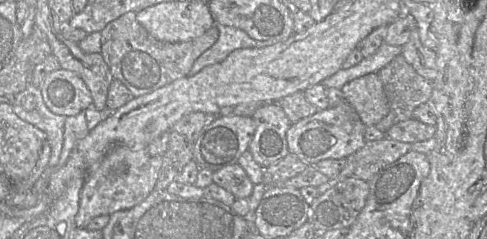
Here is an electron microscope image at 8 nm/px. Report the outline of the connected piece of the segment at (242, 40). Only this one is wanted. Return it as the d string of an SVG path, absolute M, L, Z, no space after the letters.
M215 23L215 27L217 27L219 31L217 41L194 62L188 76L194 76L204 67L223 61L235 50L244 48L263 48L277 43L252 39L243 30L232 26Z

